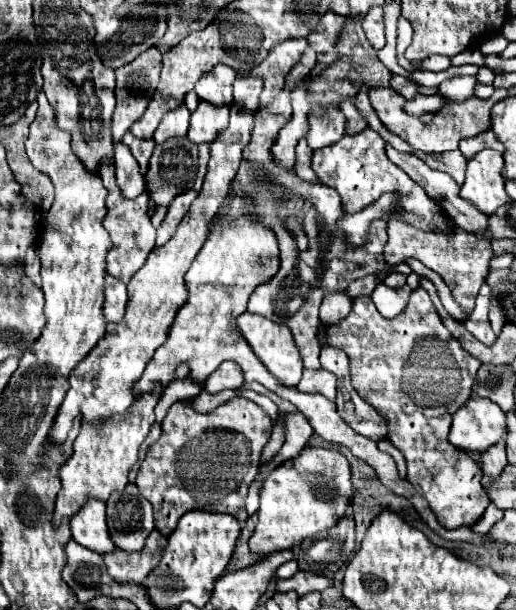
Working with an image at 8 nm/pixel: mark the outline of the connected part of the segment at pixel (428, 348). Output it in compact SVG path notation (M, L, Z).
M413 290L407 308L393 320L383 318L369 296L353 298L349 316L339 324L327 326L327 342L329 346L341 348L349 356L353 388L385 418L387 440L399 448L407 460L407 480L429 502L441 526L449 530L459 526L473 526L489 506L489 498L481 486L481 466L467 452L451 446L447 434L453 414L471 396L471 384L481 362L459 350L449 354L449 332L445 330L427 290Z

